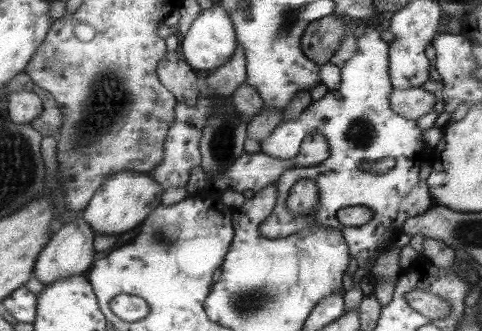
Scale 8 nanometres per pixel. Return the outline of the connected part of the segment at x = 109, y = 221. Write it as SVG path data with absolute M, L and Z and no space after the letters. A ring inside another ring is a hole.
M123 170L105 180L88 207L81 212L81 216L96 234L123 234L143 225L152 211L162 205L164 192L164 187L152 175L146 172Z

